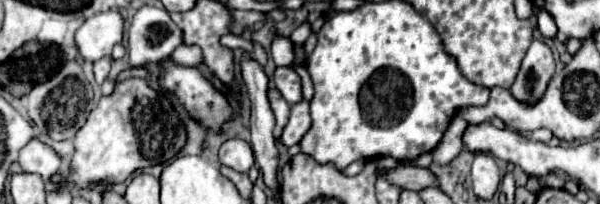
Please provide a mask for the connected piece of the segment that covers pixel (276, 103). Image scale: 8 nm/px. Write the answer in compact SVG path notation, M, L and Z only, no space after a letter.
M271 89L269 91L269 101L271 101L271 109L273 109L275 119L277 119L273 135L275 135L275 139L279 139L281 137L281 131L285 129L285 125L289 121L289 109L291 109L291 105L283 99L283 95L277 89Z

